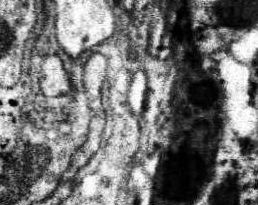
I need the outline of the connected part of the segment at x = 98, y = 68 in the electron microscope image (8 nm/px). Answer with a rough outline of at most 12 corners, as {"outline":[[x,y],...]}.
{"outline":[[91,54],[83,82],[93,108],[101,104],[107,60]]}

